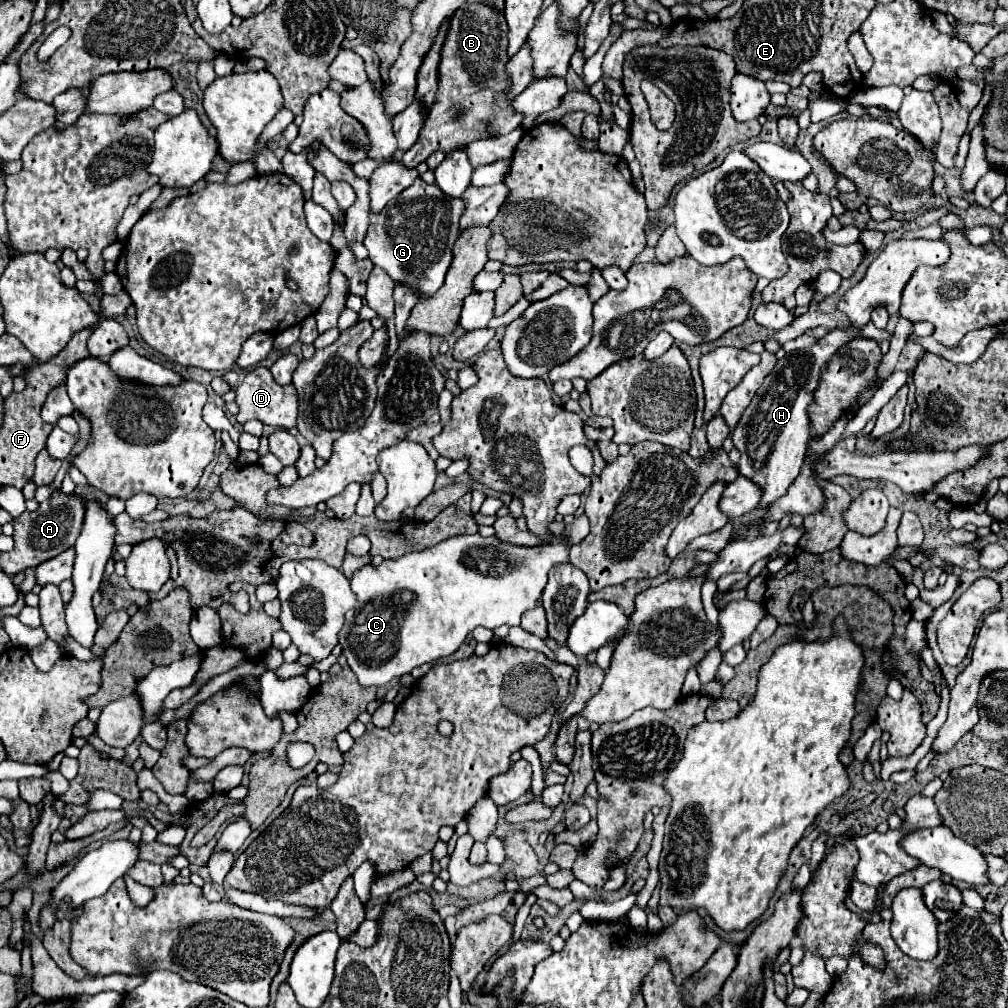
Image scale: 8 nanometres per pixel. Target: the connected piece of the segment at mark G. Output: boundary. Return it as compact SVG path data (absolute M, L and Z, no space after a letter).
M420 177L414 179L414 183L404 189L388 207L384 207L382 213L374 215L370 213L370 227L364 237L364 245L370 251L370 261L378 267L382 267L396 283L406 283L406 285L416 285L420 287L422 295L430 295L430 291L436 291L444 283L444 275L450 267L452 261L452 245L460 237L458 221L464 211L464 201L462 199L452 199L446 197L436 185L424 183Z

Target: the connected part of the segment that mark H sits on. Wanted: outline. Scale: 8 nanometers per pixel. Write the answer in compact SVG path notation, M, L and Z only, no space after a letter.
M834 329L810 349L794 351L782 357L772 373L756 391L750 407L742 413L738 427L732 433L734 447L742 453L738 469L740 475L752 479L762 489L758 507L766 509L780 499L800 473L806 455L806 441L810 441L808 405L814 401L814 389L826 363L848 341L858 335L858 329Z

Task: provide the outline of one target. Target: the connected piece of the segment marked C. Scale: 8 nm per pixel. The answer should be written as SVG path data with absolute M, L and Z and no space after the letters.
M476 533L454 535L438 545L426 547L424 551L402 555L392 561L384 559L378 567L364 565L352 577L352 591L356 593L358 605L346 613L344 627L340 629L338 639L342 653L362 687L386 685L422 663L452 655L478 625L492 631L500 625L520 625L522 613L536 607L540 601L540 593L548 581L548 571L566 561L568 547L558 541L540 547L520 547L504 543L494 535L482 537Z

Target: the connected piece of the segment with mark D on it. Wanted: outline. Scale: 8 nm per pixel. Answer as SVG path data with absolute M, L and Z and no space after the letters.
M254 367L244 381L238 385L236 389L236 403L240 407L240 413L236 417L236 421L240 425L244 425L250 419L258 419L264 425L272 425L272 427L280 427L280 429L292 429L296 427L296 413L298 413L298 393L292 385L278 385L272 379L272 373L268 369L262 367Z

